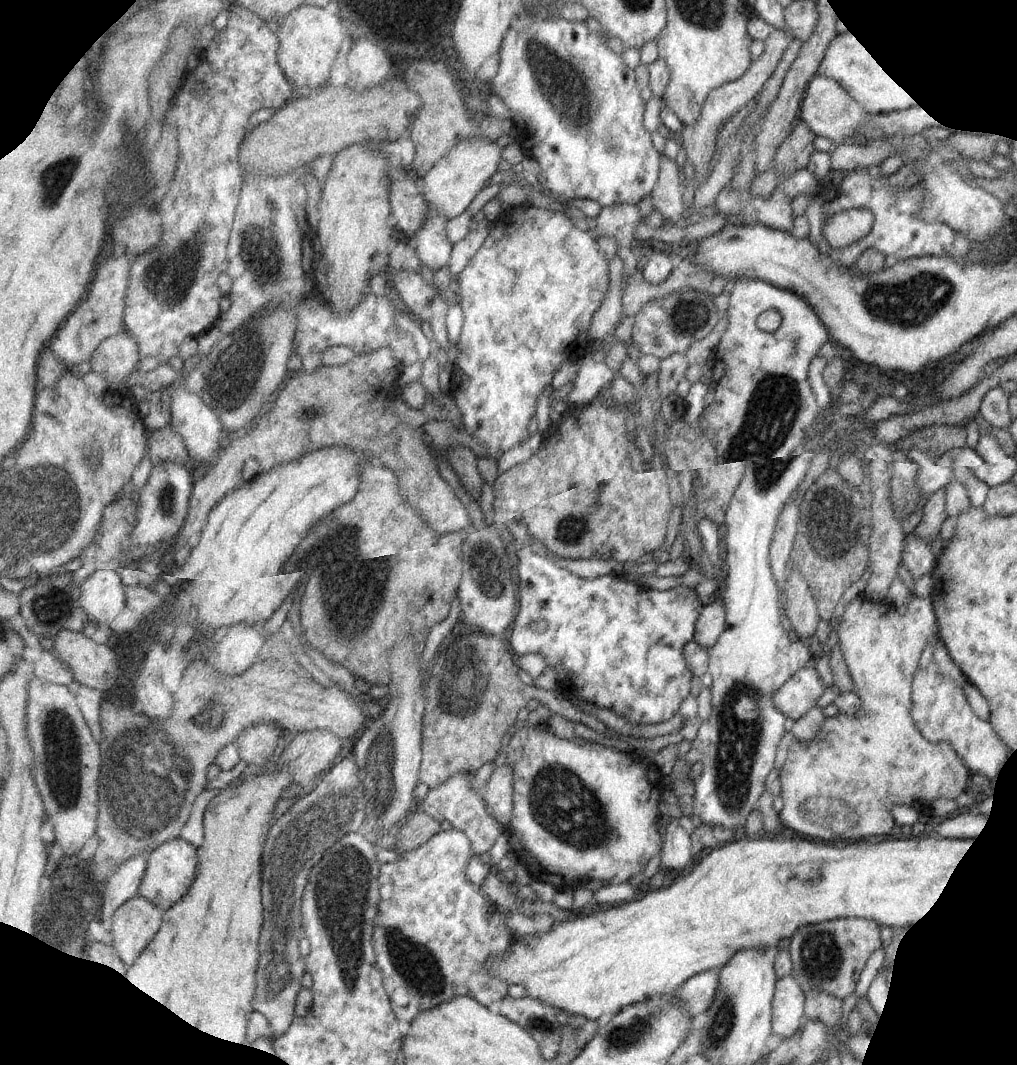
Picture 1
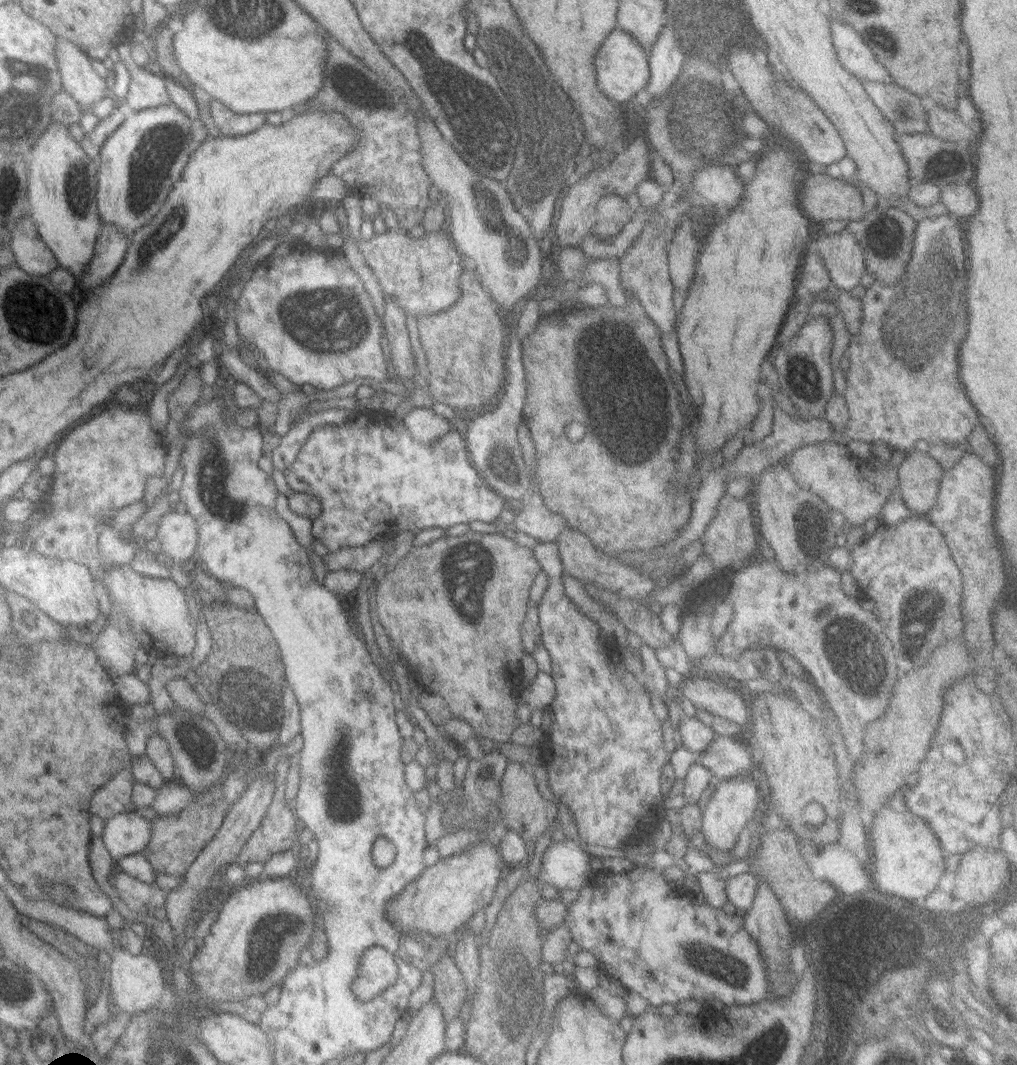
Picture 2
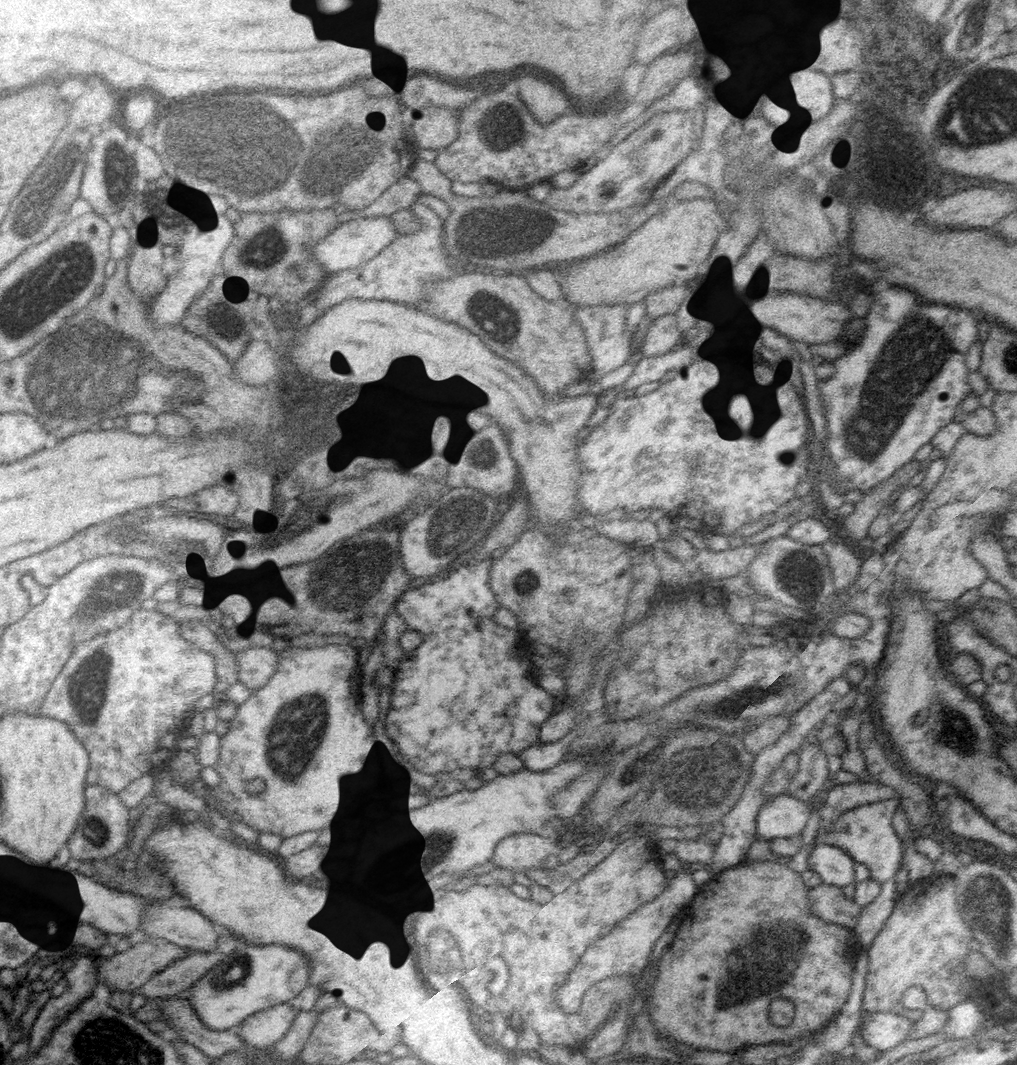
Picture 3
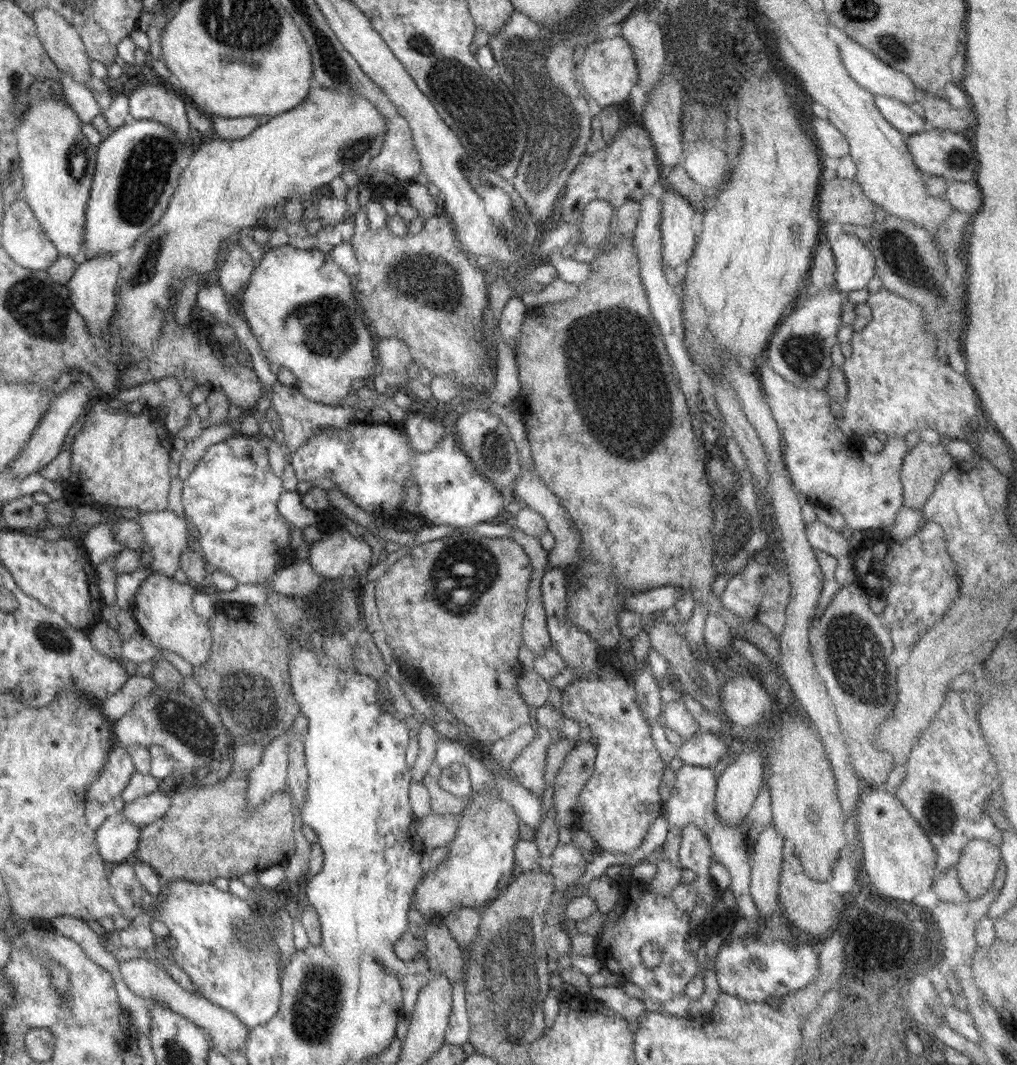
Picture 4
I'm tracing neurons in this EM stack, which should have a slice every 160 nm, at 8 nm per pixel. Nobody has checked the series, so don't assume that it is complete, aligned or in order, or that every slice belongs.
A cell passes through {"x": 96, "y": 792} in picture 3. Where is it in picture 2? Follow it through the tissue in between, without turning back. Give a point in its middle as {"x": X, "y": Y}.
{"x": 231, "y": 125}

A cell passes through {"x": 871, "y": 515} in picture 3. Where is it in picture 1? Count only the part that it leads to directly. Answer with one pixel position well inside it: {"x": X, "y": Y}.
{"x": 666, "y": 194}

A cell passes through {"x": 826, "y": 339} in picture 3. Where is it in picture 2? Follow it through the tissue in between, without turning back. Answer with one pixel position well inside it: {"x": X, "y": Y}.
{"x": 735, "y": 803}

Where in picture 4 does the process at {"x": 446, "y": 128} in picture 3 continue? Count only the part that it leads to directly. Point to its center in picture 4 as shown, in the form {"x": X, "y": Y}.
{"x": 923, "y": 466}

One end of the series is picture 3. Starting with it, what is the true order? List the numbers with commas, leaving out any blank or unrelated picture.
3, 1, 2, 4

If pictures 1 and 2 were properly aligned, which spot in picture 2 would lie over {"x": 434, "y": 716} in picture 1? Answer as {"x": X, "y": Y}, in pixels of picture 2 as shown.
{"x": 489, "y": 327}

